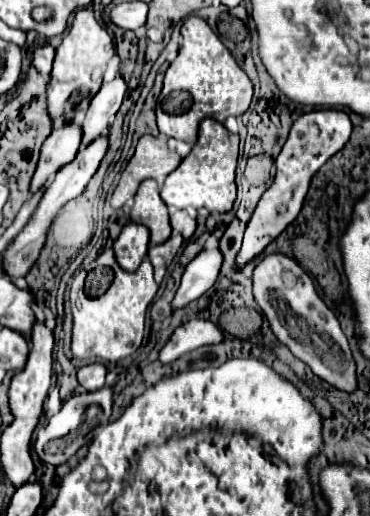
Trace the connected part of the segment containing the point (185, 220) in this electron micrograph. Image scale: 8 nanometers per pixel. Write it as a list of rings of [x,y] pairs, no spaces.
[[[172,209],[170,213],[170,225],[174,231],[178,231],[184,239],[192,237],[194,229],[196,229],[196,219],[192,217],[192,213],[188,213],[186,209],[184,211],[178,211],[178,209]]]

